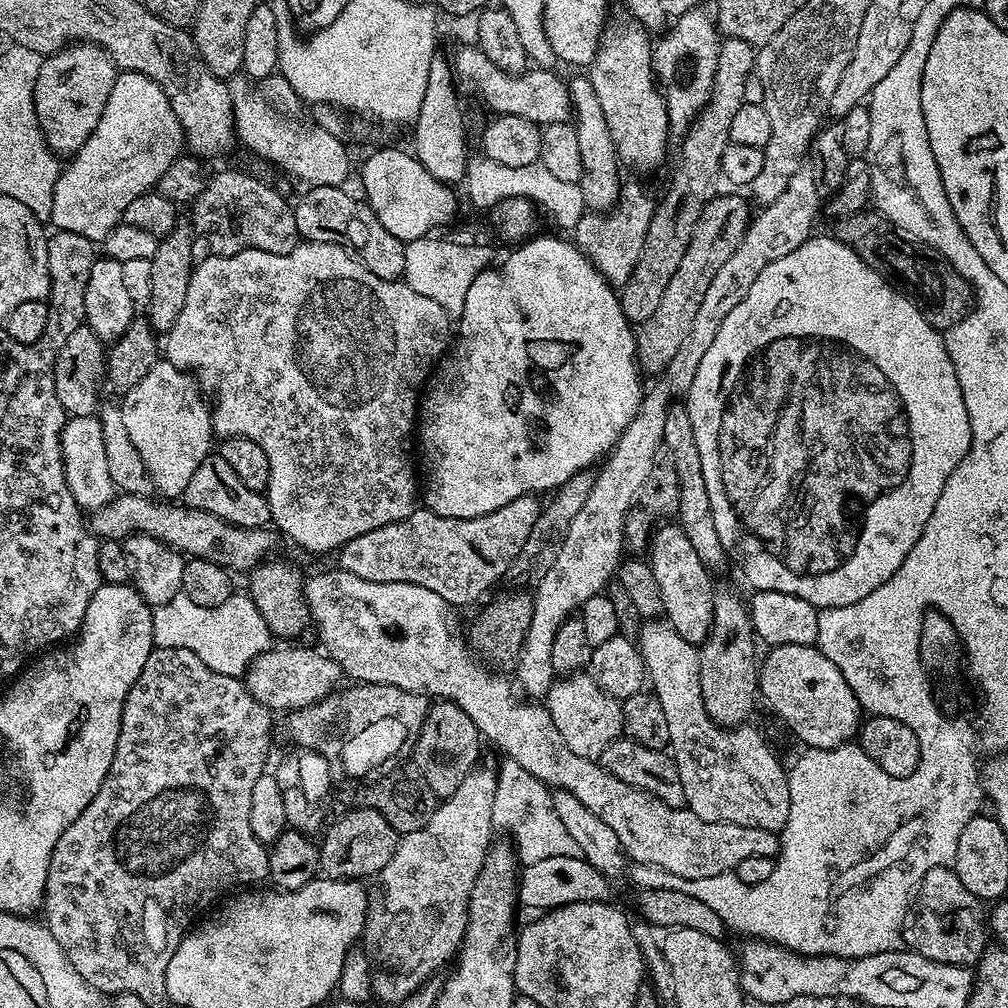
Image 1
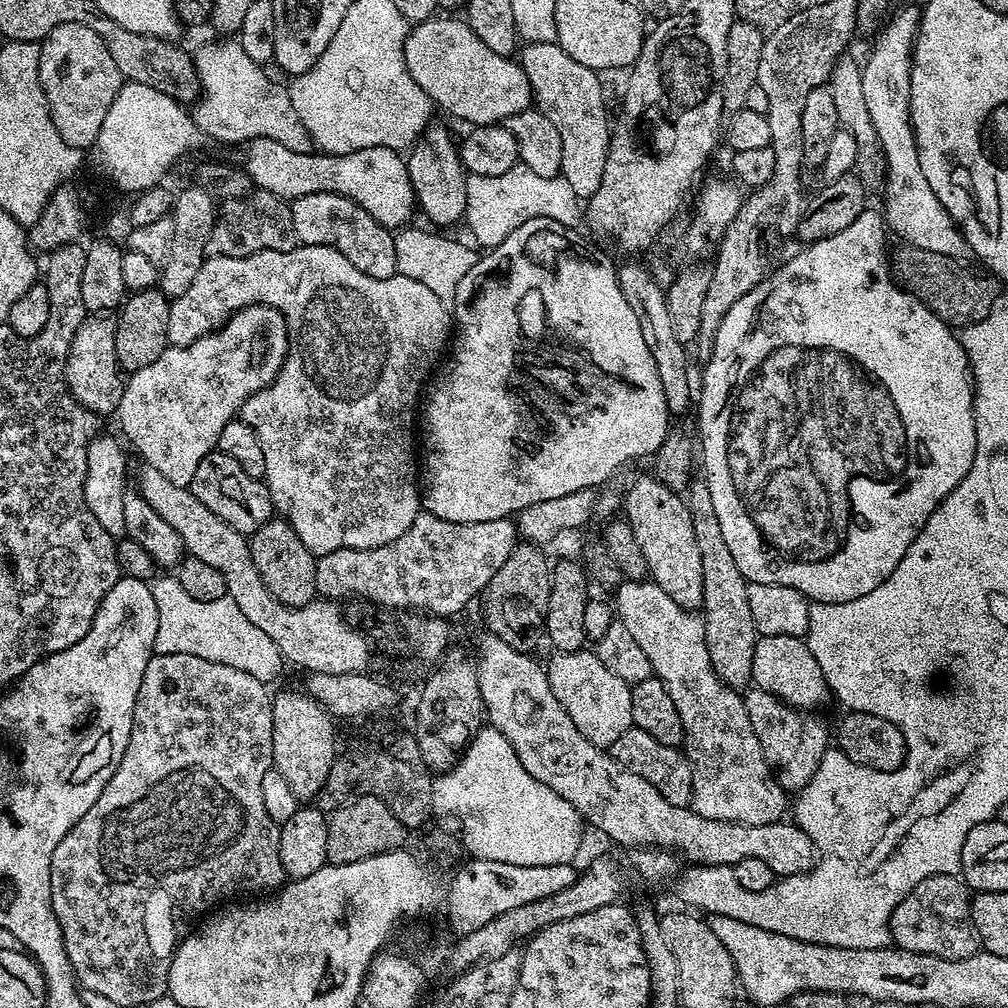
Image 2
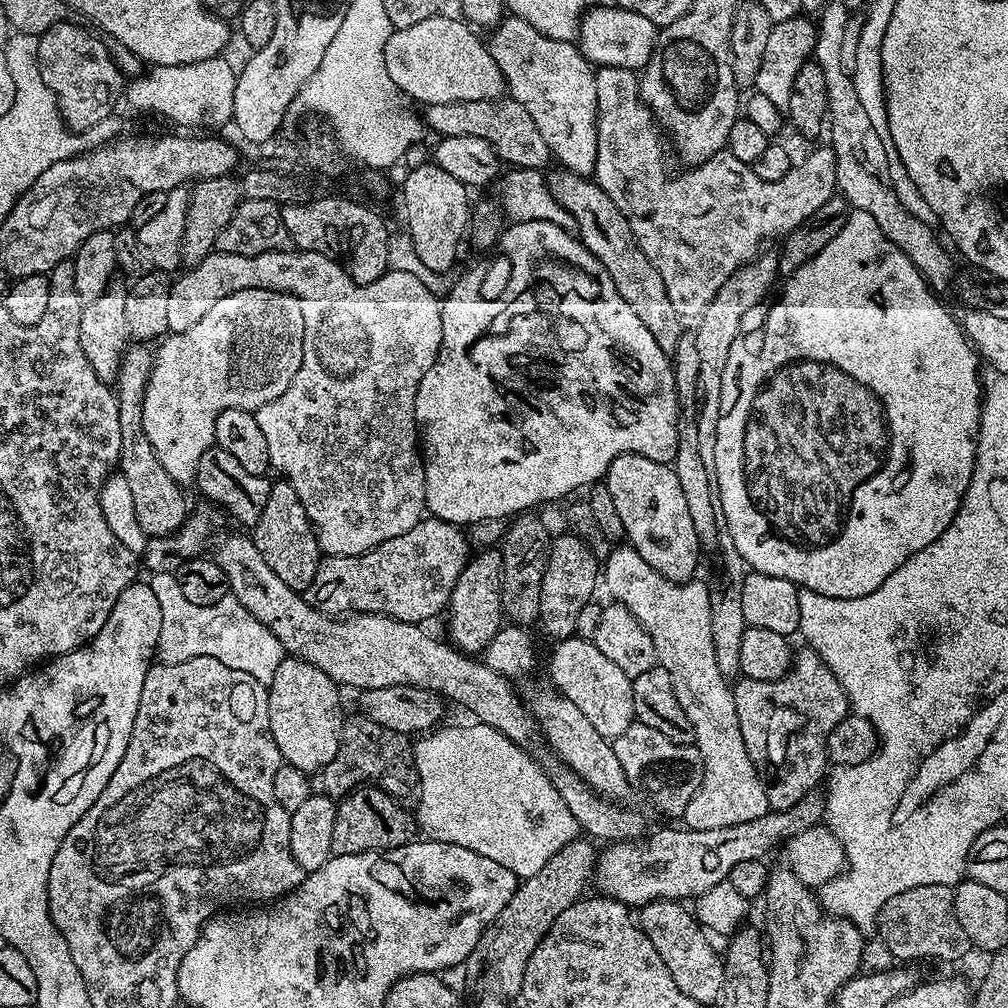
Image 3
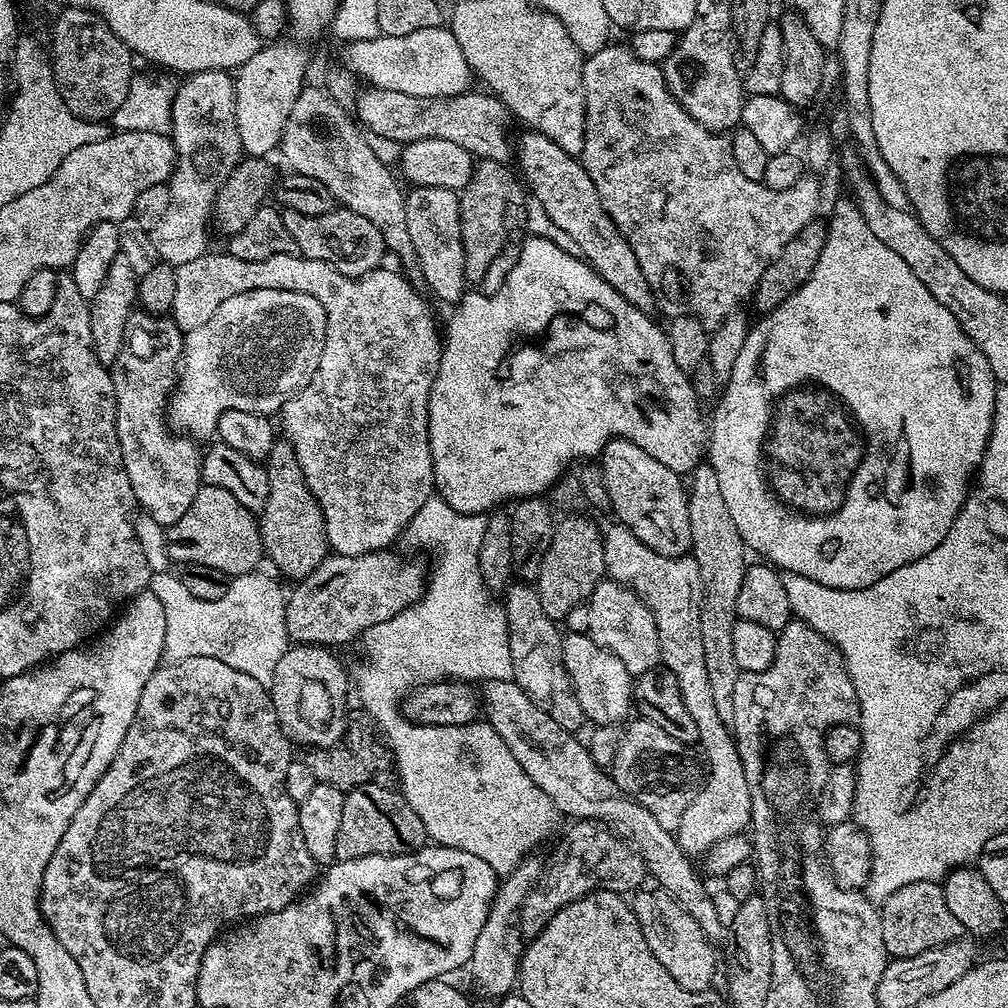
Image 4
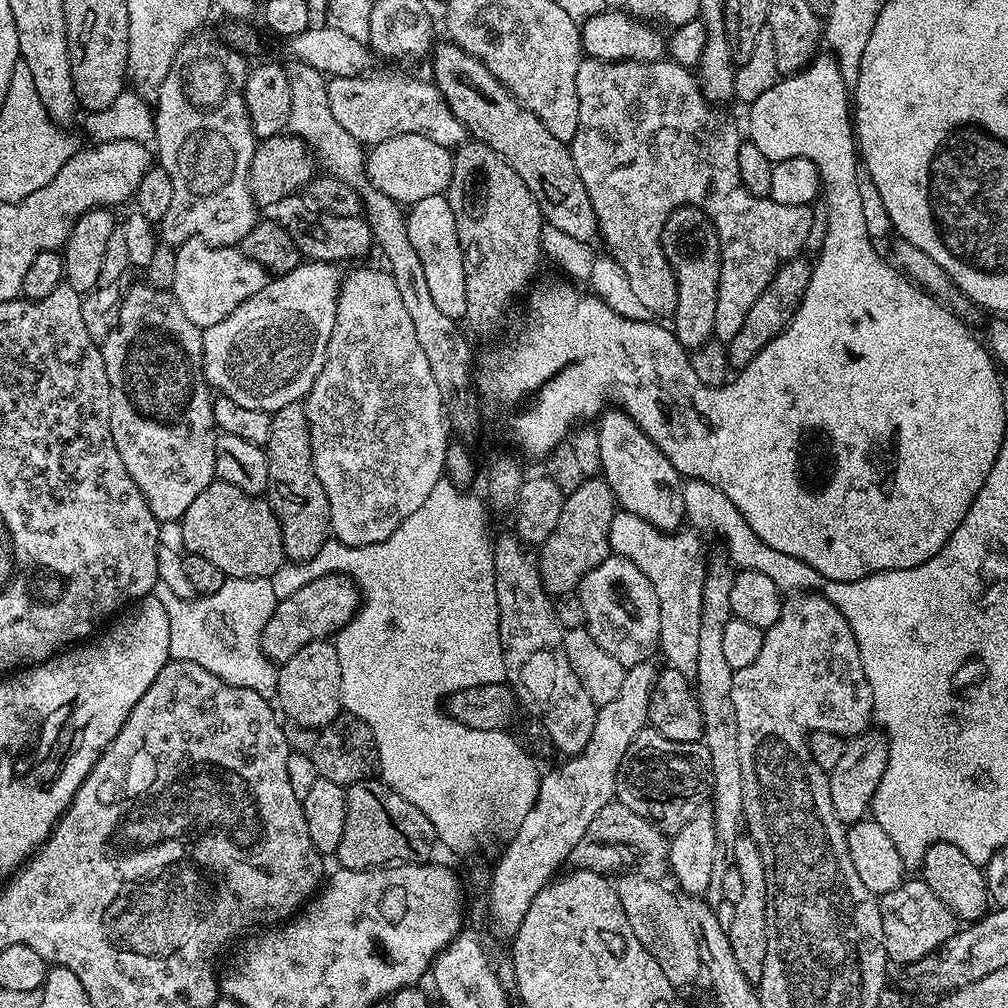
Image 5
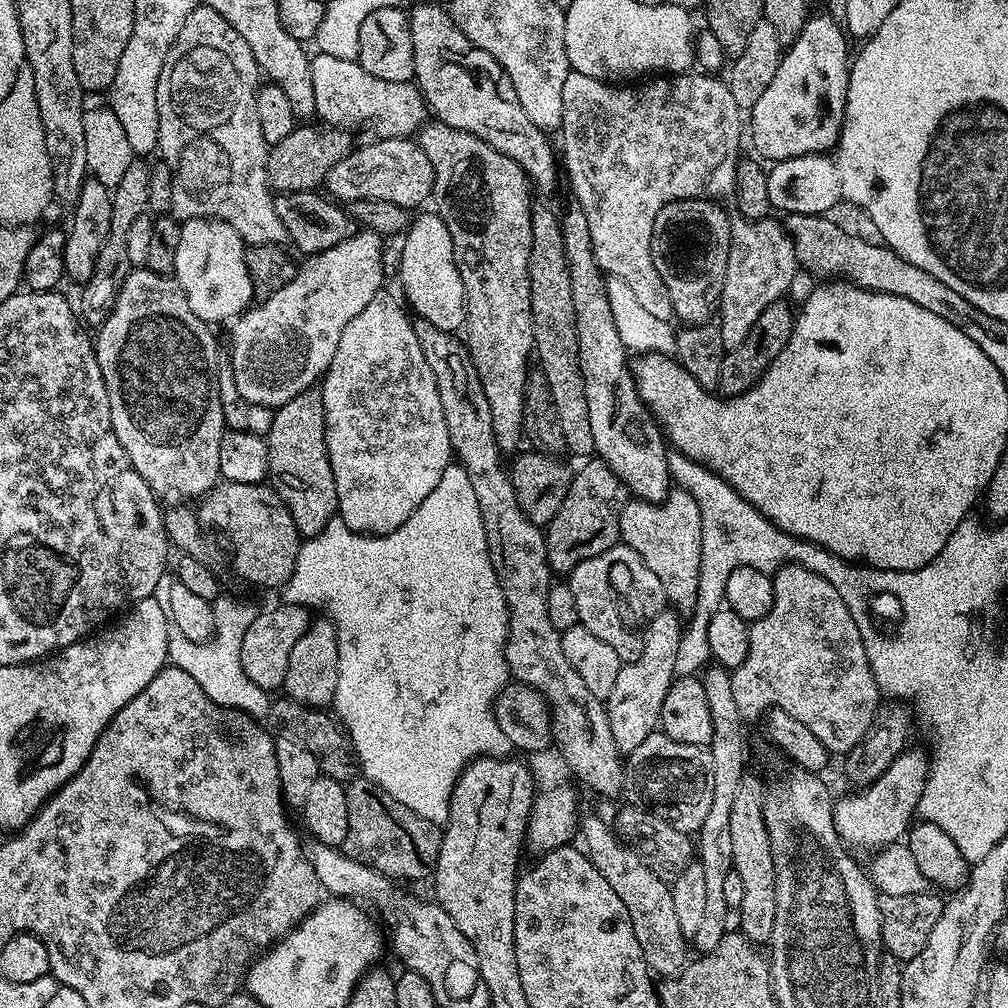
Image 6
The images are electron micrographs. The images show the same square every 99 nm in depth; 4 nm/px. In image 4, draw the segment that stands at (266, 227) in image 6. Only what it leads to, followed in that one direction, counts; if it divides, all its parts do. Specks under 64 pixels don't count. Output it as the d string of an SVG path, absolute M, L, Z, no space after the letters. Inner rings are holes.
M227 71L222 72L194 72L185 75L179 81L176 89L176 97L172 104L172 122L170 137L173 146L176 148L176 165L172 172L172 176L167 181L168 189L170 190L170 206L166 210L165 216L158 221L158 226L154 226L150 231L152 234L152 241L154 242L154 250L158 250L161 261L165 264L171 264L173 268L177 269L186 262L194 262L194 258L205 255L209 251L208 248L208 228L210 232L210 221L213 219L212 207L216 205L216 195L221 186L226 182L226 178L234 170L234 166L240 163L242 159L242 149L240 146L240 139L238 138L238 126L236 125L236 86L233 77Z

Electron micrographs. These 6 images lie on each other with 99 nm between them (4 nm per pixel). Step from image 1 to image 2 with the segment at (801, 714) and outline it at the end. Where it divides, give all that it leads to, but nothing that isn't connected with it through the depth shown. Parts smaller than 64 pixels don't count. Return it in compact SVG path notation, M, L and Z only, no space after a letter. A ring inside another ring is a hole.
M786 634L760 636L754 646L751 683L757 688L774 694L790 707L801 710L820 710L830 700L827 678L818 664L818 658L810 654L807 639Z

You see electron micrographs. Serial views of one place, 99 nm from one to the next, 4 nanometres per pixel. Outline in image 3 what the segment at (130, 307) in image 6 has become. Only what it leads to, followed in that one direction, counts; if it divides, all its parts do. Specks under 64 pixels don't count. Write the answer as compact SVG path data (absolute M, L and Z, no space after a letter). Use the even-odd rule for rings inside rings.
M136 342L124 349L120 373L114 381L122 426L118 472L126 478L127 485L130 486L134 496L134 513L137 514L138 524L145 535L173 536L188 519L190 507L184 501L185 489L176 484L174 478L166 474L166 470L162 470L162 462L158 462L158 454L154 454L154 446L150 446L150 438L146 438L142 430L142 402L153 363L154 352L147 343Z

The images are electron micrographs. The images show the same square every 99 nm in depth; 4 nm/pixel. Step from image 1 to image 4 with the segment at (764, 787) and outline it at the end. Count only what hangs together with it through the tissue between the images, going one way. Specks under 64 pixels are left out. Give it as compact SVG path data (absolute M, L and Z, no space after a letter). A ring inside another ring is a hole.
M613 523L613 528L603 533L604 537L604 571L611 579L619 584L632 588L642 598L642 602L654 614L654 622L658 626L658 642L660 643L660 664L669 668L678 678L678 687L682 690L682 699L694 717L698 726L698 744L704 747L703 755L706 757L706 779L699 794L686 806L682 813L682 822L674 830L678 846L683 852L689 854L707 854L722 838L730 838L743 833L752 823L752 803L750 802L750 789L747 786L742 760L739 758L738 746L733 736L733 730L718 714L714 706L713 691L710 690L710 679L706 672L705 651L702 650L702 635L700 621L700 605L703 602L702 577L699 574L698 562L689 554L686 556L667 556L658 554L646 542L638 542L634 534L622 523Z

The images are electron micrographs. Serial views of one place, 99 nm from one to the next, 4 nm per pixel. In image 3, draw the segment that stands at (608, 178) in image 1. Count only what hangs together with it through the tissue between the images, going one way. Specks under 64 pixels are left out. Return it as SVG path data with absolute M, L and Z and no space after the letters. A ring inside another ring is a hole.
M509 15L501 20L491 29L489 36L492 37L487 37L486 40L488 53L494 58L498 70L502 70L507 95L522 102L522 107L530 114L530 118L534 118L534 126L538 126L542 138L546 138L546 146L550 146L555 163L579 176L591 177L596 171L598 158L598 90L594 65L583 56L573 41L546 38L546 34L534 30L534 26L517 16Z

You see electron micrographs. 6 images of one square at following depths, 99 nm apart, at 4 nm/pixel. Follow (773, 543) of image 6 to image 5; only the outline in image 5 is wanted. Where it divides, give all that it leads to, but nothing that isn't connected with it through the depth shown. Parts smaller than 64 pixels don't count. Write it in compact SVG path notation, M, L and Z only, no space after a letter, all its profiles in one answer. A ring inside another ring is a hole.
M685 479L683 485L682 498L687 523L701 533L708 531L721 536L725 546L728 547L728 556L736 563L737 569L762 570L762 574L766 574L766 578L771 578L774 586L779 588L781 588L784 578L800 578L802 582L826 586L828 579L822 574L818 574L818 570L814 570L814 566L806 566L806 562L802 562L798 558L790 558L790 554L782 554L782 550L774 550L774 546L766 546L766 542L762 542L762 538L758 538L758 534L754 534L754 530L750 530L750 522L746 522L746 518L742 518L742 514L738 514L734 502L730 502L730 498L726 498L726 494L722 494L722 490L701 480Z

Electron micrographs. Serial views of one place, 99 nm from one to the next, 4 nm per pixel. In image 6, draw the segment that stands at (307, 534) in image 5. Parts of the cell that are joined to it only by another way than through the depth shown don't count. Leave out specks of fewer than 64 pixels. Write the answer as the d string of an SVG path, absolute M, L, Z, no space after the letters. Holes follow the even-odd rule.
M315 387L308 388L302 394L290 398L274 411L274 426L270 426L268 435L268 474L270 487L276 491L278 498L286 502L294 526L298 526L301 537L317 536L338 512L338 490L334 486L334 470L330 470L330 458L326 450L326 422L322 394Z

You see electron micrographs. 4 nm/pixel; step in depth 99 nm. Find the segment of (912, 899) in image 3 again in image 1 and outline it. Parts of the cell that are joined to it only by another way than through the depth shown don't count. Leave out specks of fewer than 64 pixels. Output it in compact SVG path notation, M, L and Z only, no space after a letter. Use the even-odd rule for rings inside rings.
M938 866L934 870L926 870L926 874L918 882L914 892L914 899L904 917L902 944L905 949L922 954L922 958L930 958L934 962L943 964L963 964L975 966L986 951L984 944L986 936L986 908L985 905L962 886L962 878L958 878L955 867Z

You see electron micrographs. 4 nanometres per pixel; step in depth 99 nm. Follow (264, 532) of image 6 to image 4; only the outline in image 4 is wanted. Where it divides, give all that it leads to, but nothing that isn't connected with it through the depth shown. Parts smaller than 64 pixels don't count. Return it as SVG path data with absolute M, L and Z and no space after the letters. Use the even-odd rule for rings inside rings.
M204 484L200 487L198 494L194 494L194 502L190 502L190 510L186 510L176 524L167 525L166 533L169 558L176 566L210 566L235 578L257 571L261 567L260 560L265 559L257 513L242 506L242 502L222 490L222 486Z

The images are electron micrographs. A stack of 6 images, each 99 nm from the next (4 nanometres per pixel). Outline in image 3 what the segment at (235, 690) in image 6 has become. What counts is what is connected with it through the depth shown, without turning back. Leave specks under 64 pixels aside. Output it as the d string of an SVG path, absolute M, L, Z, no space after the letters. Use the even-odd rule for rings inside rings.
M175 573L151 575L148 583L162 607L162 629L154 653L159 663L177 665L194 657L212 657L231 669L250 674L266 686L271 684L286 653L278 638L274 638L236 596L230 594L210 606L197 606L187 601Z

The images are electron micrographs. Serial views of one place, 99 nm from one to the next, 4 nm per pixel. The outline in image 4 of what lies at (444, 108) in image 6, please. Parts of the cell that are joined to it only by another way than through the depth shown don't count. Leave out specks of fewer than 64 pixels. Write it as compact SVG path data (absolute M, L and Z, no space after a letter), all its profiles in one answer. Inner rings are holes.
M531 130L521 133L514 144L514 164L522 177L523 187L532 191L531 199L541 204L554 225L569 235L571 247L591 264L602 279L610 282L610 286L614 286L614 290L618 290L630 306L639 312L655 313L655 308L656 311L658 308L657 293L650 282L646 282L646 274L642 274L642 266L638 266L638 258L630 242L626 242L610 214L606 214L602 198L598 198L598 186L590 182L590 174L586 174L583 163L577 157L566 154L558 142L550 142L546 134Z

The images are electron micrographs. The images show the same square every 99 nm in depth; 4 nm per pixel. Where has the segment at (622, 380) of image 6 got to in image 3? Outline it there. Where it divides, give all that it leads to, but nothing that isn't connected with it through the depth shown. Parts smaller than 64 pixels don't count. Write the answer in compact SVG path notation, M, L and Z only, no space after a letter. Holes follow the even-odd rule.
M623 452L610 462L606 483L614 497L614 507L622 517L627 543L658 574L683 584L697 575L702 545L694 532L693 521L682 494L678 474L672 464L654 462L642 454Z

